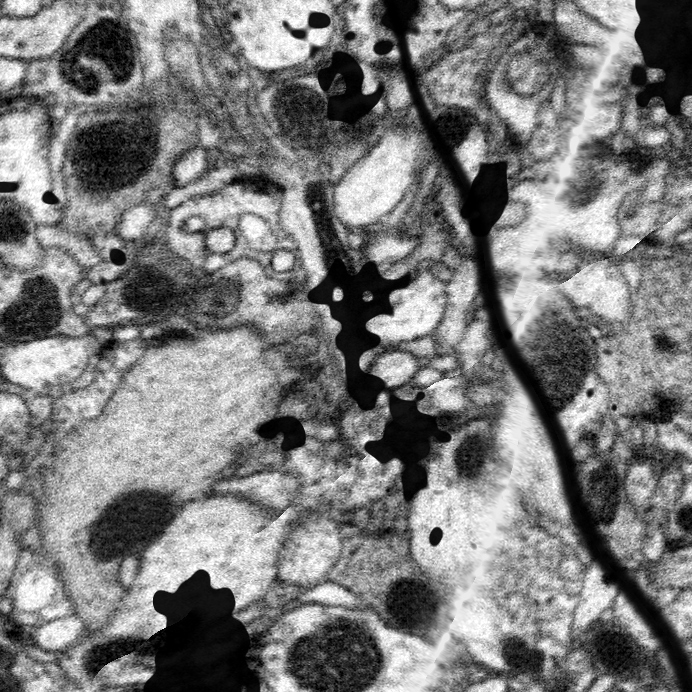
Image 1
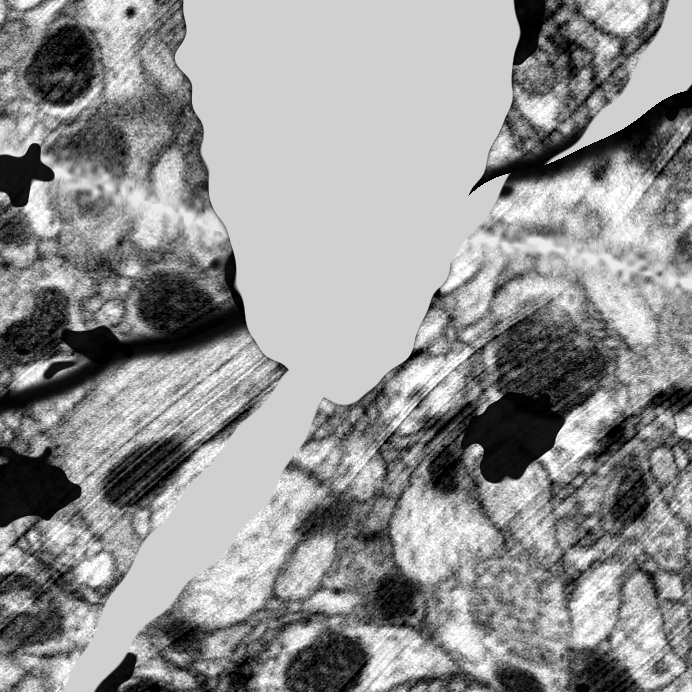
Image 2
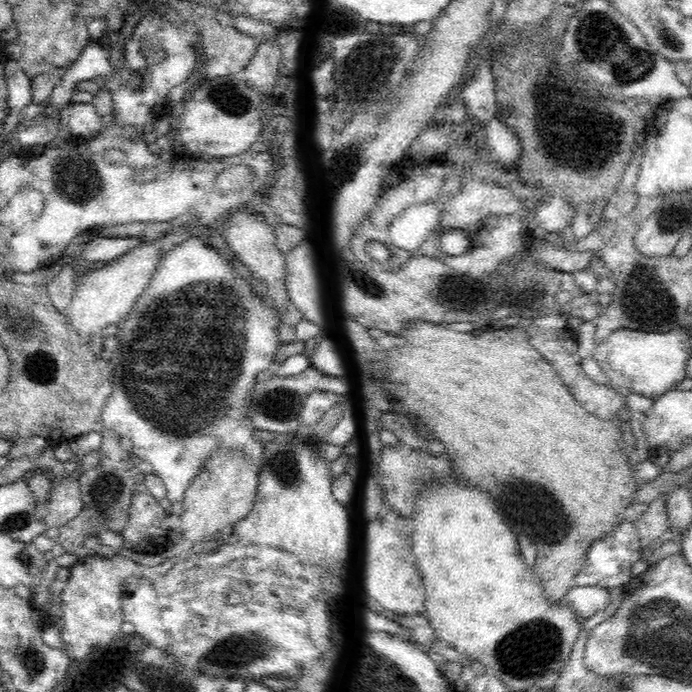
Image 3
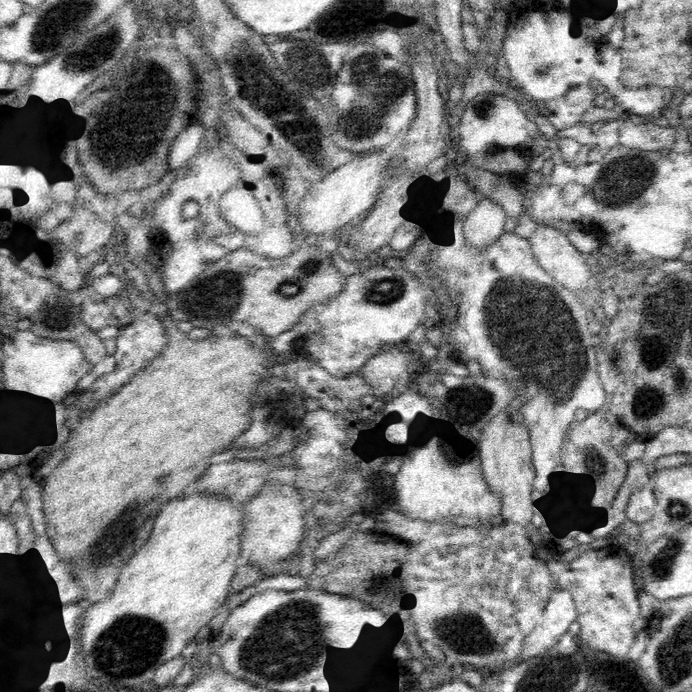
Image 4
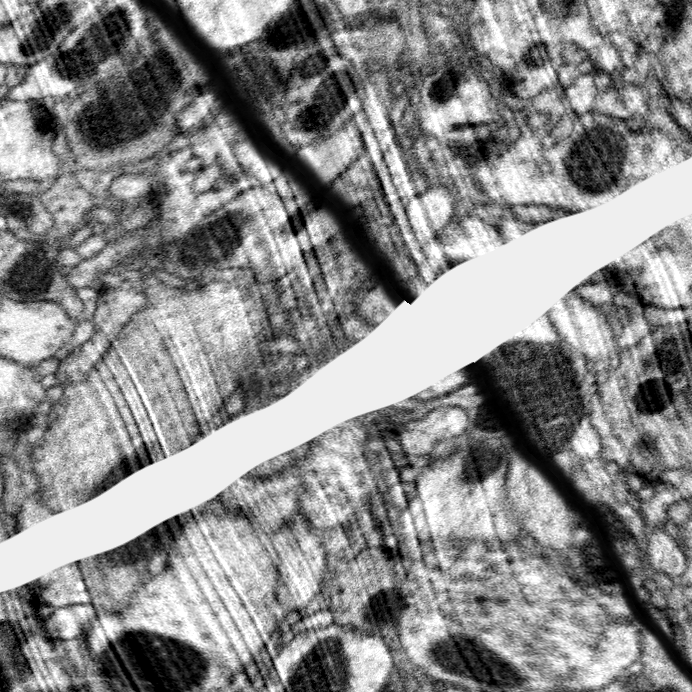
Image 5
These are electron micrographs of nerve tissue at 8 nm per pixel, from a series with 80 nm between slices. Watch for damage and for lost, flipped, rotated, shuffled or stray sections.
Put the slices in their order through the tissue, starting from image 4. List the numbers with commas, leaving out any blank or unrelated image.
4, 5, 3, 1, 2

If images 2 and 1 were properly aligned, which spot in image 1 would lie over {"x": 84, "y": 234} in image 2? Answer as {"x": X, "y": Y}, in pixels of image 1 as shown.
{"x": 79, "y": 223}

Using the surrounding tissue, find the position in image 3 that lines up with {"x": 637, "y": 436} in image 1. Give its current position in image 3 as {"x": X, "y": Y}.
{"x": 79, "y": 453}

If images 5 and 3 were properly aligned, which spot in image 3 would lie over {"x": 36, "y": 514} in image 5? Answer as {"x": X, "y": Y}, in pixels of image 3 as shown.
{"x": 625, "y": 539}

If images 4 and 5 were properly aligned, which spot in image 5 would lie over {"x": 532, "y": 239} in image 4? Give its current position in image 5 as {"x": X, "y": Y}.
{"x": 495, "y": 219}

